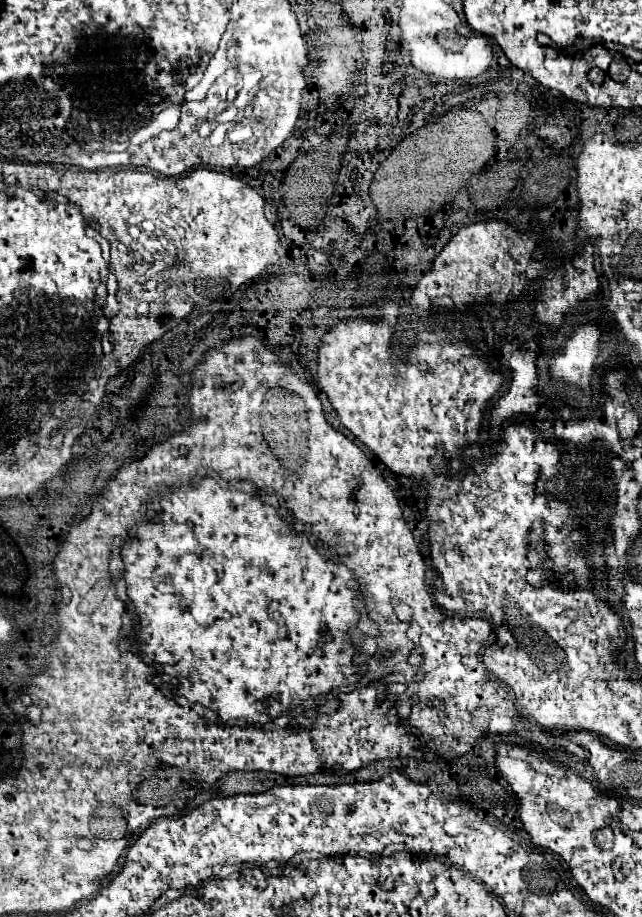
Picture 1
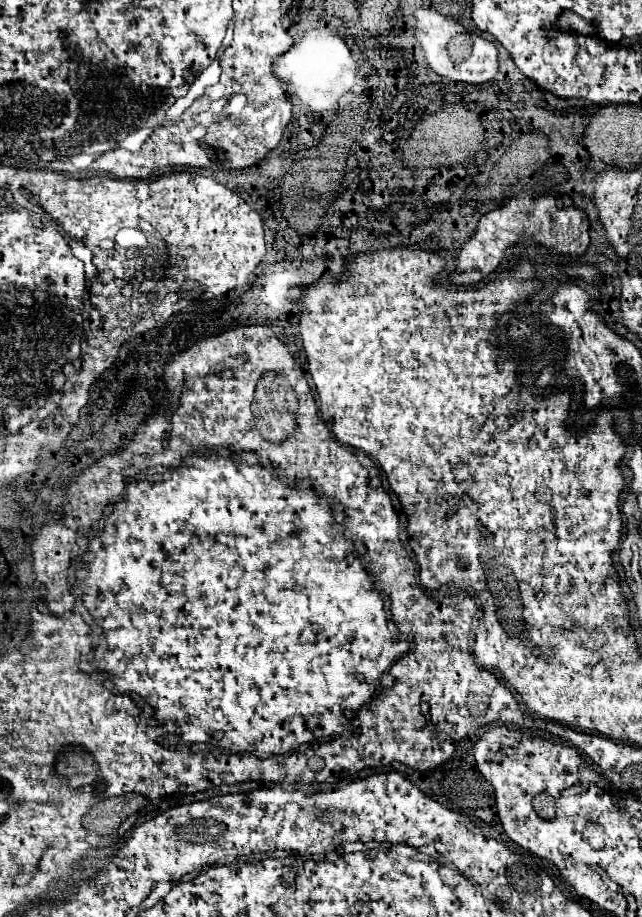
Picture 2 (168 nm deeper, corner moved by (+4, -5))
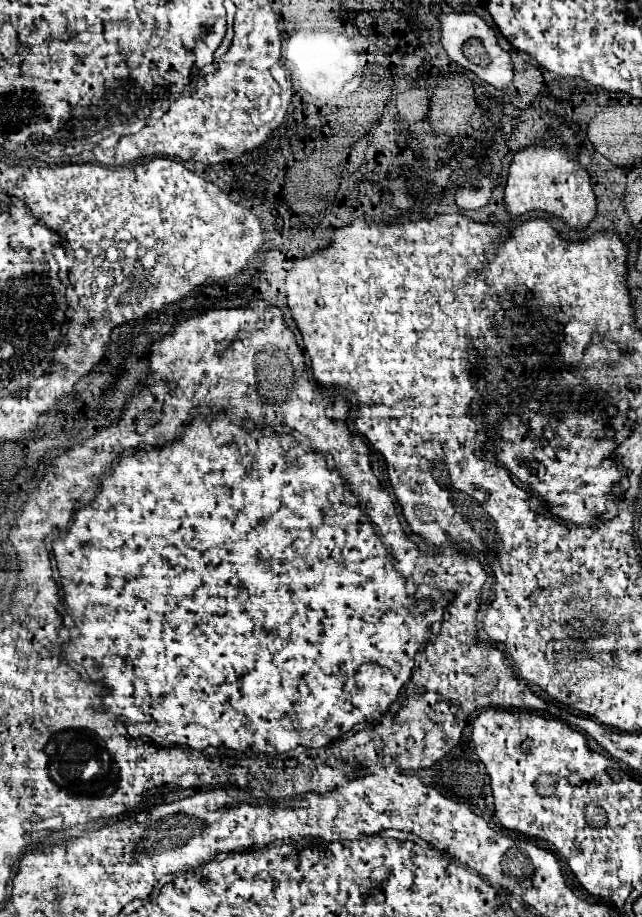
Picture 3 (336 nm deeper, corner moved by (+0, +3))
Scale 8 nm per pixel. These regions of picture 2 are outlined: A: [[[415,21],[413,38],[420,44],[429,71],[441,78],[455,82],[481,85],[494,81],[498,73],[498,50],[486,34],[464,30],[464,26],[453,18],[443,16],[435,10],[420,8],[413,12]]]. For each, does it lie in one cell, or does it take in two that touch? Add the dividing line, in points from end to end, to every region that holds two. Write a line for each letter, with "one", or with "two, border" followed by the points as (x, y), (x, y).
A: one

